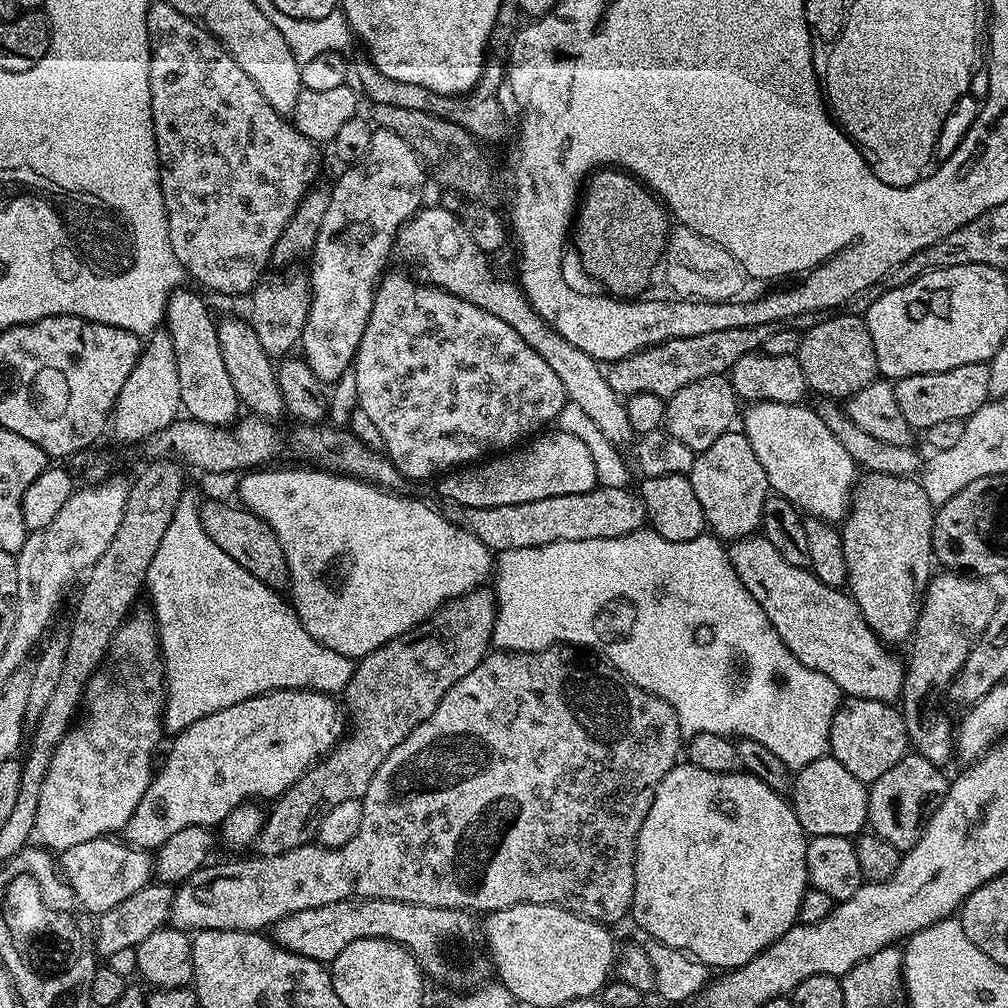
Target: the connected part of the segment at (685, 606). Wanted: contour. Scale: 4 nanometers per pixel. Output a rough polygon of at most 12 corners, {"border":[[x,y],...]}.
{"border":[[715,535],[494,560],[492,643],[570,644],[680,731],[829,751],[806,667]]}

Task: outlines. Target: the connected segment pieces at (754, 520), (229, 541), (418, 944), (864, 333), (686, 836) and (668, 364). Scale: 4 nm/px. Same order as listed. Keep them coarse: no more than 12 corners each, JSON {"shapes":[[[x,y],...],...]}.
{"shapes":[[[743,431],[699,453],[690,473],[705,525],[751,536],[770,494]],[[201,501],[207,537],[275,592],[289,587],[275,530],[247,508]],[[354,899],[274,925],[281,948],[323,965],[358,938],[410,949],[463,994],[489,979],[463,908]],[[821,318],[795,357],[813,393],[878,379],[867,319]],[[743,770],[662,778],[631,919],[709,969],[797,924],[791,803]],[[767,324],[674,338],[607,365],[621,398],[731,373]]]}

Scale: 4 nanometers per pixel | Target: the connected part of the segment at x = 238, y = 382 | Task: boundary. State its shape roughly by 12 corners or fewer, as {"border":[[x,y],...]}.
{"border":[[247,319],[217,323],[241,405],[273,422],[286,411],[274,360]]}

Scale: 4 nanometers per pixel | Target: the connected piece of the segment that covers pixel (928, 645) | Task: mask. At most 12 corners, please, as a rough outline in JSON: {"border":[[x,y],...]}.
{"border":[[940,570],[906,656],[915,755],[954,756],[951,689],[996,609],[987,579]]}

